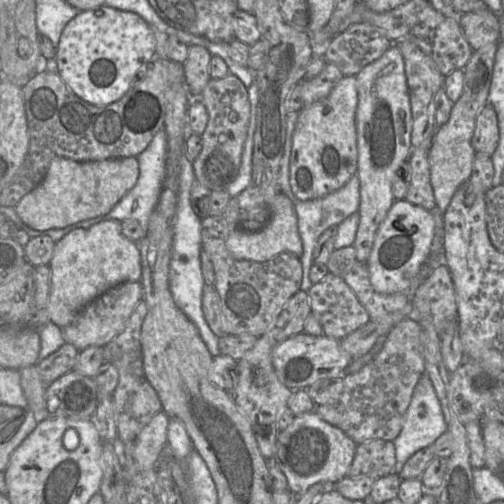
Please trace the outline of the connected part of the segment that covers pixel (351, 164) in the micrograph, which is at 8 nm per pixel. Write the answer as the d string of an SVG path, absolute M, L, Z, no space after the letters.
M344 76L327 97L299 111L289 161L289 183L297 200L322 198L344 186L357 173L357 104L356 77Z

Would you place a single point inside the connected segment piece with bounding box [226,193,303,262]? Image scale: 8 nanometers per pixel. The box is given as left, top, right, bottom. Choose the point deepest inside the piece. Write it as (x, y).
(280, 233)

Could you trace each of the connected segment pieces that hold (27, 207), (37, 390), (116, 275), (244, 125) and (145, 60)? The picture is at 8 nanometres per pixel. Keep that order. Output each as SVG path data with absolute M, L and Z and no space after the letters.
M133 156L84 162L55 157L43 180L13 208L21 221L34 230L65 228L110 212L133 188L138 176L138 161Z
M37 365L28 366L19 370L20 384L28 402L28 408L33 412L37 423L49 418L45 392L45 384L38 372Z
M101 221L89 228L72 230L57 241L49 267L48 319L64 328L74 321L82 308L112 287L126 282L140 282L139 242L123 235L121 221Z
M232 74L221 79L210 79L199 97L208 113L208 122L200 135L201 150L192 162L196 181L210 191L226 191L238 174L243 145L250 118L248 89Z
M102 5L81 11L64 27L56 49L58 74L79 98L107 106L122 98L145 74L155 58L151 27L134 12Z

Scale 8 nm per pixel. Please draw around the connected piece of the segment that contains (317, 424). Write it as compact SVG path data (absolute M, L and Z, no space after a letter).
M310 411L295 416L286 429L278 432L274 459L287 479L290 492L303 493L316 483L337 483L348 477L356 447L339 427Z

